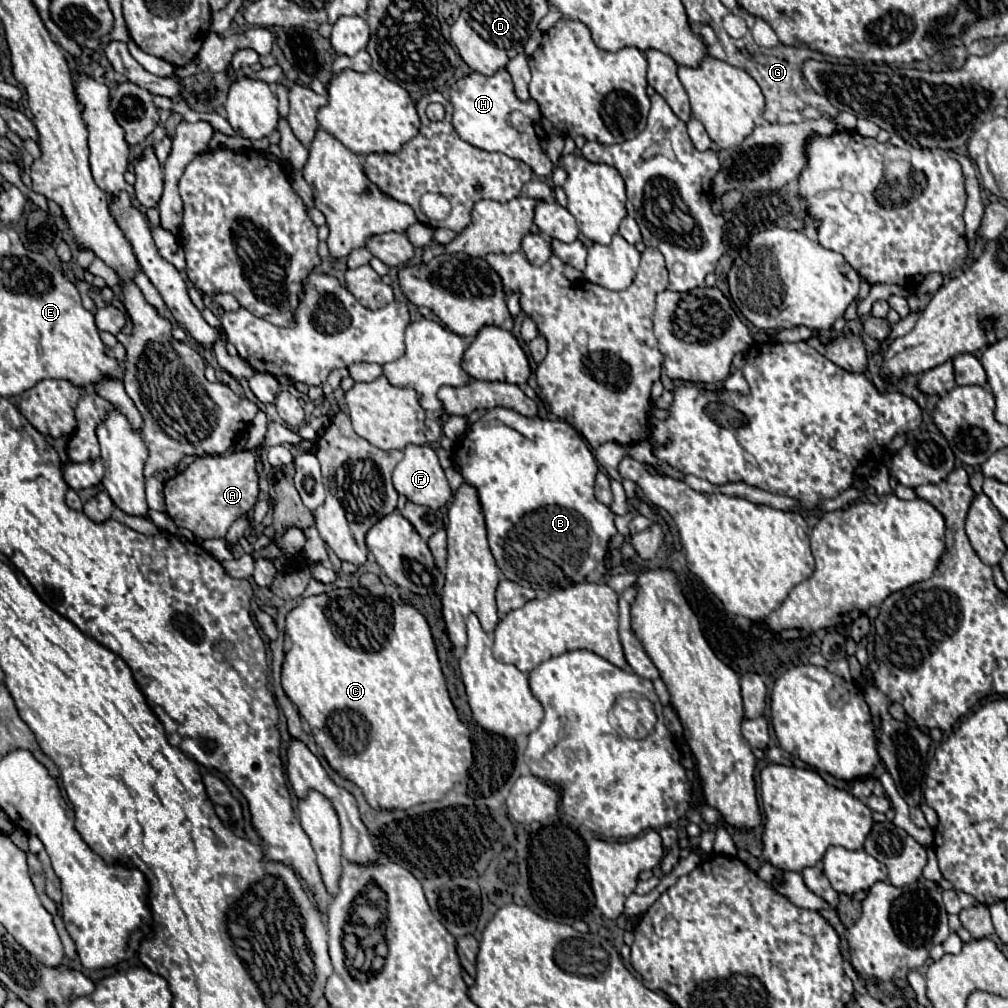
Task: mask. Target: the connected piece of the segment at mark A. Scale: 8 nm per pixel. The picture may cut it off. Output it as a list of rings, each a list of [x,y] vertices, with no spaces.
[[[269,423],[263,443],[255,451],[233,451],[227,455],[203,455],[197,457],[185,471],[175,475],[175,485],[167,485],[165,497],[175,499],[175,515],[169,515],[177,527],[189,529],[201,539],[223,539],[227,529],[243,515],[247,515],[257,503],[259,473],[257,461],[265,447],[283,443],[303,443],[303,439],[285,425]]]

